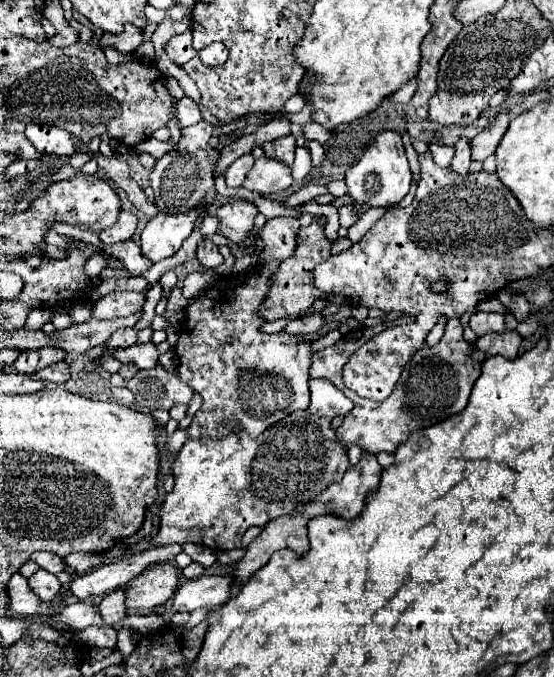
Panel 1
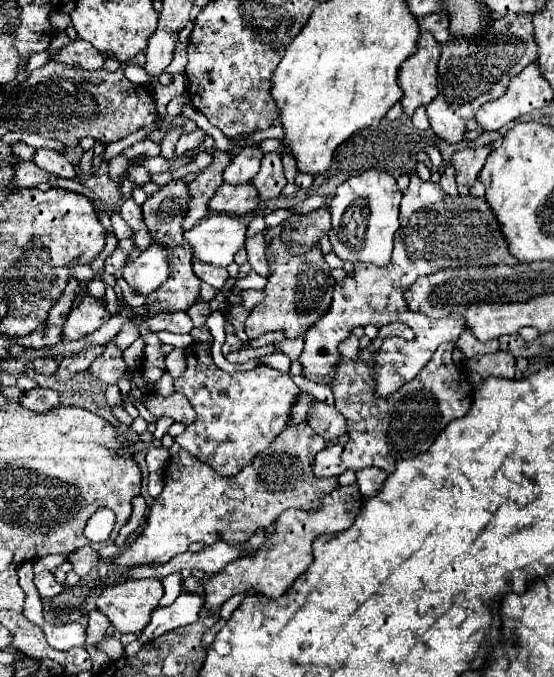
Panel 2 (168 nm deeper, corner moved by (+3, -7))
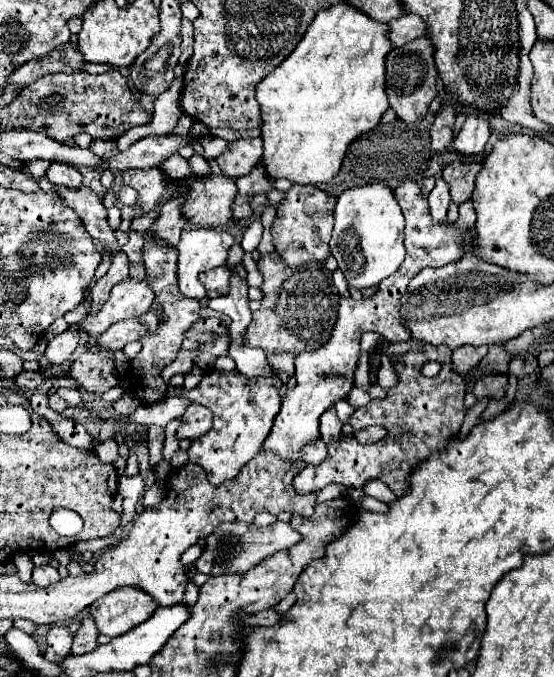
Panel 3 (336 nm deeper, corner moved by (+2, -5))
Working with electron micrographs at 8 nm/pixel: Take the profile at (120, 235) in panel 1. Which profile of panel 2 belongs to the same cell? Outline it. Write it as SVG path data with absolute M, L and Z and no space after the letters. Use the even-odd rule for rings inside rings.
M126 238L126 240L120 240L118 242L118 246L116 246L116 250L106 258L106 262L104 262L104 272L106 274L114 274L118 268L124 268L126 264L128 264L128 254L130 254L130 250L132 250L132 240L130 238Z

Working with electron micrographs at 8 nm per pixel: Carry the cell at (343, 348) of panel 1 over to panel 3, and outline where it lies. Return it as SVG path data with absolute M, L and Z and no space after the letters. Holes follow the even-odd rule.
M423 346L423 350L413 350L405 354L403 362L393 364L397 374L397 384L387 388L385 398L373 398L367 406L359 406L349 424L353 430L363 430L365 426L383 426L387 436L375 444L359 444L353 434L341 436L335 442L329 442L329 454L319 466L305 466L295 478L293 486L299 494L319 492L331 482L361 488L367 480L383 480L397 496L407 492L407 476L411 470L423 462L431 452L443 450L453 438L465 416L465 382L459 374L455 374L451 366L451 350L449 346ZM429 360L441 364L437 376L427 378L421 374L421 366Z

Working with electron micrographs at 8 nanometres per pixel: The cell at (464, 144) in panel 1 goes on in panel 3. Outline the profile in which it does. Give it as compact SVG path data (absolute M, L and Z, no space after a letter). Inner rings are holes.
M437 178L435 188L429 192L429 212L435 222L441 222L447 216L447 208L451 204L451 194L447 190L447 182L443 178Z

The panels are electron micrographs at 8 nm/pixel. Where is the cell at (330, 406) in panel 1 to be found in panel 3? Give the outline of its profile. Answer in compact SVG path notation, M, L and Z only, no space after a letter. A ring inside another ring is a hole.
M329 408L327 412L321 414L321 438L325 442L331 442L331 440L339 440L341 436L341 420L337 418L335 410Z

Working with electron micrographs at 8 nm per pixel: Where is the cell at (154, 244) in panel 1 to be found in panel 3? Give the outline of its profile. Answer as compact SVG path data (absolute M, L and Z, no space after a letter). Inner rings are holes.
M127 278L113 286L109 300L99 310L99 314L95 314L95 318L85 318L79 327L81 326L89 337L96 338L111 324L127 318L137 318L147 312L153 298L155 292L151 290L151 284L147 280Z

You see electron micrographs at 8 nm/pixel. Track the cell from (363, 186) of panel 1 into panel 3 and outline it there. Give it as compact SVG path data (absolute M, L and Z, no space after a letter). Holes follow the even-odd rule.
M373 182L365 186L353 186L337 198L335 206L335 226L329 242L331 254L337 258L349 286L361 290L367 286L377 286L383 278L391 276L405 258L403 248L403 228L405 218L399 204L395 202L393 190L383 182Z

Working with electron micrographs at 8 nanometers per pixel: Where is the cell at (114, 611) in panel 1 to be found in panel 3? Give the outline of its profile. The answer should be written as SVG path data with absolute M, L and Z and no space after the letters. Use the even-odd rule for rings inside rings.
M87 616L81 624L81 628L75 632L75 640L73 640L73 648L71 648L71 654L87 654L91 650L95 650L99 644L97 644L97 636L99 636L99 630L95 626L95 620L91 616Z

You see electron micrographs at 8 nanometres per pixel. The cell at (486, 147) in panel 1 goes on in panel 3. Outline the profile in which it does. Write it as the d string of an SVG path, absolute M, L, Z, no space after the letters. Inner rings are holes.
M455 160L443 168L443 180L451 186L451 198L463 204L471 198L475 188L475 176L481 168L479 160Z

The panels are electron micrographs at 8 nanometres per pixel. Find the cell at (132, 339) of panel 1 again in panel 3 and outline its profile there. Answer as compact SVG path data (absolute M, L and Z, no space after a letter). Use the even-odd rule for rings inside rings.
M83 352L77 360L73 360L71 378L75 378L77 384L83 386L85 390L99 394L119 384L119 376L113 360L109 360L107 354L97 354L97 352L95 354Z

